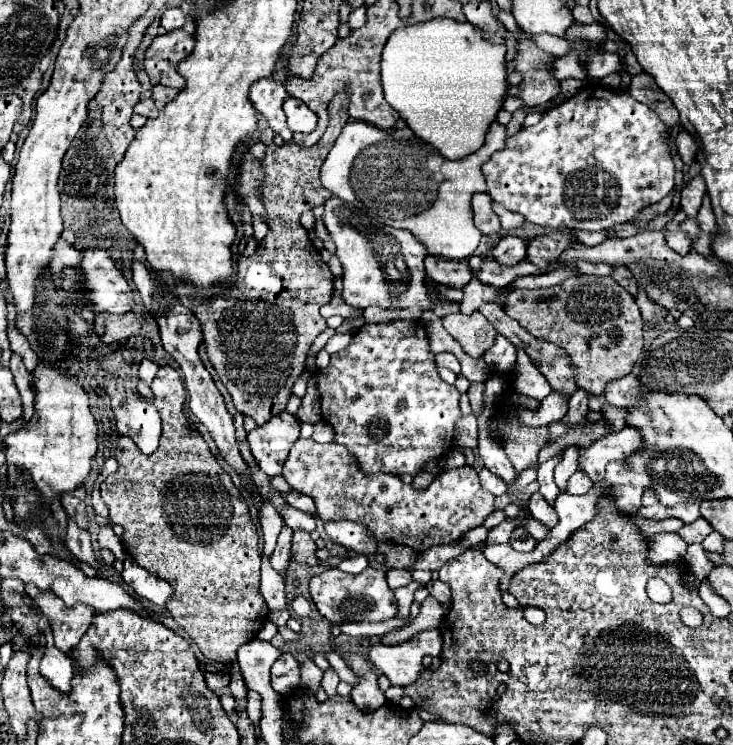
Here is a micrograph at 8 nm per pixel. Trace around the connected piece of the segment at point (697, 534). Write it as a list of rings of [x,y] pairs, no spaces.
[[[700,517],[700,519],[696,519],[694,523],[684,525],[684,527],[678,529],[676,533],[690,545],[690,543],[702,543],[702,541],[706,539],[706,535],[712,533],[712,527],[706,523],[706,519]]]

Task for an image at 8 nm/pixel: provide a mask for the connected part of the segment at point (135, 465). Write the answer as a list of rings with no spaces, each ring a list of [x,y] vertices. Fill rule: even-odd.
[[[160,367],[150,389],[154,395],[152,405],[162,415],[160,447],[152,455],[144,455],[132,445],[132,439],[119,435],[114,457],[120,467],[100,485],[102,501],[110,509],[110,521],[124,529],[122,545],[128,557],[174,587],[176,595],[168,601],[168,613],[194,639],[206,659],[228,665],[236,661],[238,647],[254,639],[268,619],[268,607],[260,595],[258,527],[250,517],[240,489],[218,465],[202,435],[186,419],[184,403],[188,393],[184,391],[180,375],[172,367]]]

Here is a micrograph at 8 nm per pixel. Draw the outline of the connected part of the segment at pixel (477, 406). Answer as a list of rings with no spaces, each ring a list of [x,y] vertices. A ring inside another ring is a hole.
[[[472,383],[468,389],[468,397],[470,397],[470,405],[472,405],[472,413],[480,415],[484,405],[482,405],[482,397],[484,397],[484,383]]]

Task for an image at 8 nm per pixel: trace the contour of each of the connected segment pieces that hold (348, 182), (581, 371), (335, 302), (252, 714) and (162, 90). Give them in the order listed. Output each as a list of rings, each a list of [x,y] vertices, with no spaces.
[[[350,121],[328,153],[320,179],[330,193],[356,209],[382,215],[390,227],[412,231],[414,237],[428,247],[430,255],[462,261],[476,253],[482,237],[470,211],[472,195],[476,191],[486,191],[480,167],[494,151],[504,149],[504,141],[506,127],[494,121],[486,135],[486,143],[476,153],[458,161],[448,161],[408,127],[400,131],[376,129],[370,123]]]
[[[576,275],[548,289],[514,289],[508,295],[504,305],[506,315],[516,319],[530,335],[542,341],[550,341],[566,351],[576,369],[574,381],[584,391],[600,395],[608,381],[628,375],[636,365],[642,353],[642,315],[636,305],[636,299],[620,287],[612,277],[594,277],[594,275]]]
[[[335,294],[331,301],[320,309],[321,315],[326,319],[334,315],[340,315],[347,319],[354,317],[358,311],[358,309],[346,304],[341,295],[338,294]]]
[[[246,691],[246,713],[248,713],[248,719],[254,727],[260,725],[260,715],[262,715],[262,699],[260,695],[256,695],[256,691]]]
[[[156,85],[156,87],[154,87],[154,93],[152,93],[152,99],[154,99],[154,103],[156,103],[158,109],[164,109],[166,103],[172,101],[178,93],[180,93],[180,91],[176,91],[176,89],[168,89],[168,87],[164,87],[164,85]]]

